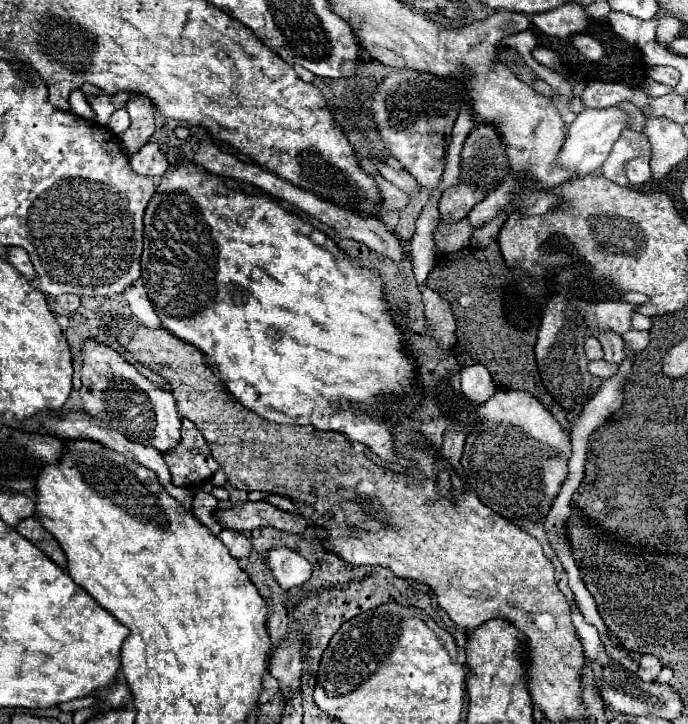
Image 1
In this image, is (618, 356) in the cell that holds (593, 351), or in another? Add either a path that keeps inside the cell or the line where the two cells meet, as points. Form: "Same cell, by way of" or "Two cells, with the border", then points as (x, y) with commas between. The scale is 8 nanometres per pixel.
Two cells, with the border (590, 334), (594, 335), (600, 341), (600, 344), (602, 345), (605, 354), (604, 359)

